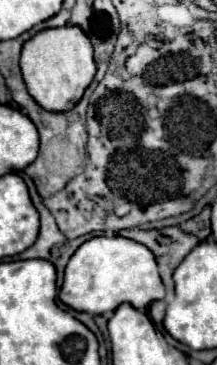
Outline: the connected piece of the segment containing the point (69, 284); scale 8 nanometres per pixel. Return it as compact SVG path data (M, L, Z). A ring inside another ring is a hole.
M100 235L100 237L94 237L86 243L82 243L66 265L64 283L60 289L60 301L64 305L68 305L74 311L84 311L90 315L102 315L106 311L114 311L122 303L130 303L132 307L144 311L152 301L158 301L158 299L164 299L164 285L158 275L158 265L156 265L152 251L146 245L140 245L126 237Z

